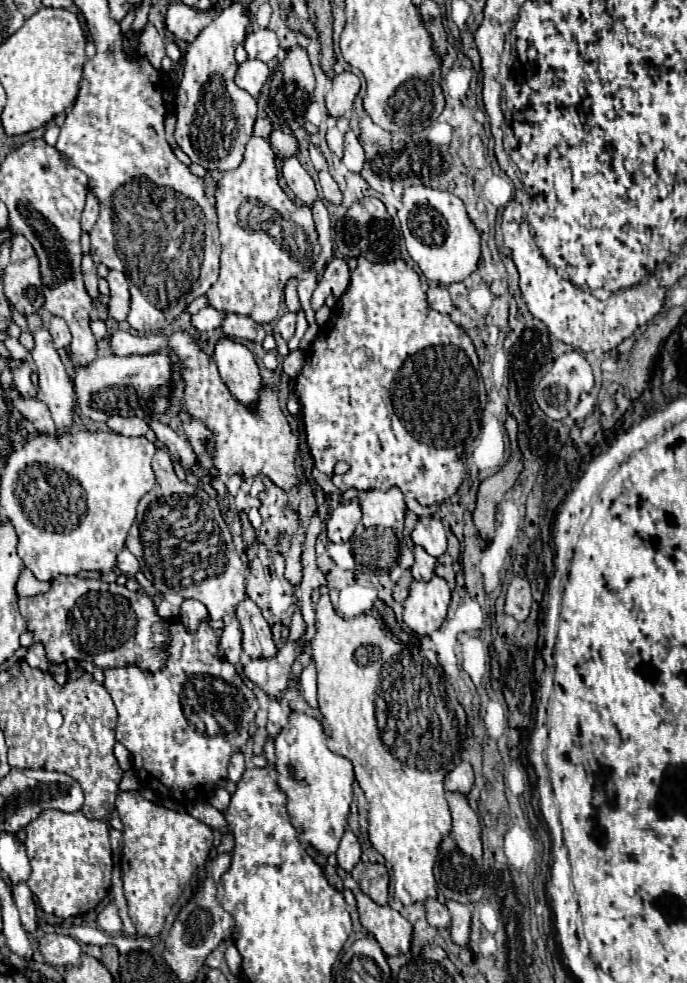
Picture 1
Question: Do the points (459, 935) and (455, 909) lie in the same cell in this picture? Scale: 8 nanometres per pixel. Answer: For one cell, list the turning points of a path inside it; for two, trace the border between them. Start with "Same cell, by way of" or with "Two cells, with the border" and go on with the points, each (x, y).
Same cell, by way of (462, 922)

